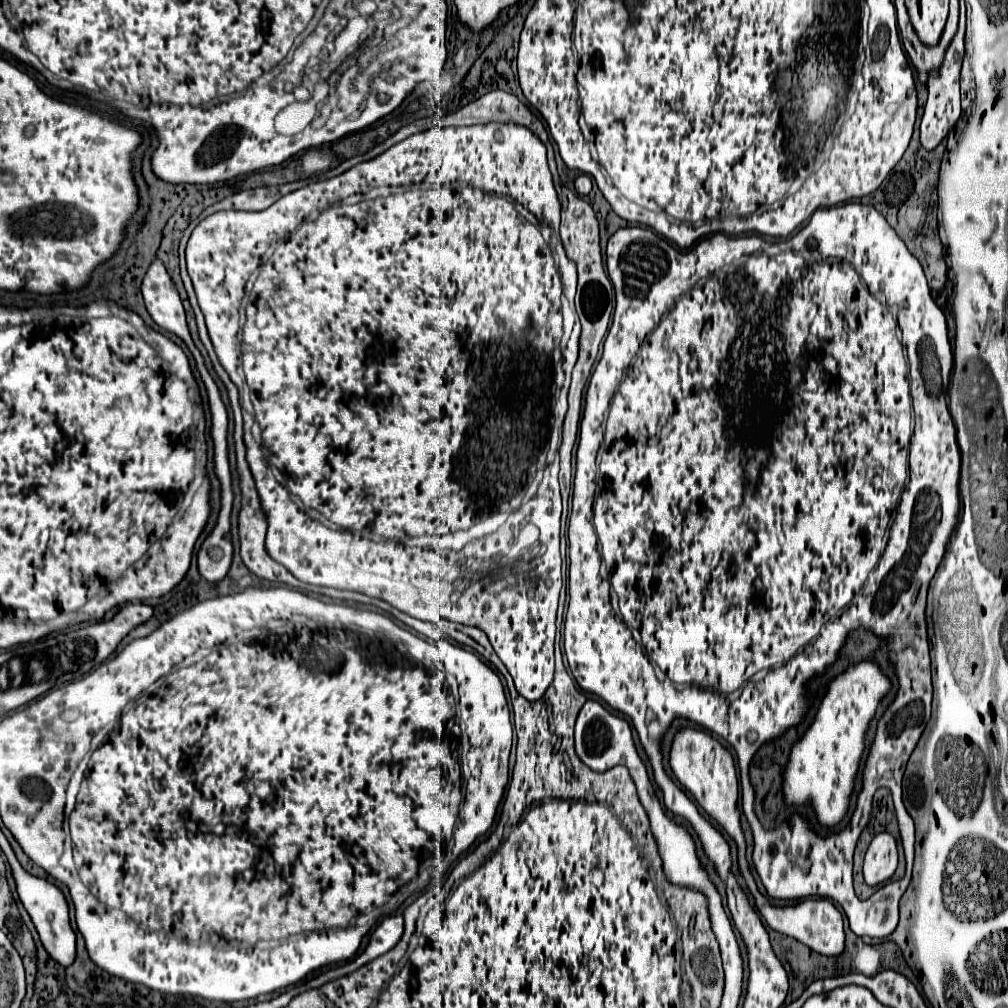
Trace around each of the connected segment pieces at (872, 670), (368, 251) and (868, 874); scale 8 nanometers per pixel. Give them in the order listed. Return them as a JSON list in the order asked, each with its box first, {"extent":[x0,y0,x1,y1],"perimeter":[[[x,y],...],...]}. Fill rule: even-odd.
[{"extent":[783,661,889,825],"perimeter":[[[871,661],[851,665],[843,675],[831,681],[813,725],[791,749],[783,775],[783,793],[787,803],[803,805],[811,801],[821,825],[835,825],[845,817],[863,753],[863,733],[875,715],[875,707],[889,689],[889,679]]]},{"extent":[185,123,581,701],"perimeter":[[[487,123],[487,125],[473,125],[473,127],[431,127],[431,129],[427,129],[427,131],[421,131],[421,133],[415,133],[415,135],[411,135],[411,137],[407,137],[407,139],[403,139],[403,141],[401,141],[401,143],[397,143],[397,145],[393,145],[393,147],[391,147],[391,149],[387,149],[387,151],[385,151],[385,153],[381,153],[381,155],[379,155],[379,157],[375,157],[375,159],[371,159],[371,161],[365,161],[365,163],[359,163],[359,165],[355,165],[355,167],[351,167],[351,169],[349,169],[349,171],[345,171],[345,173],[341,173],[341,175],[337,175],[337,177],[331,177],[331,179],[325,179],[325,181],[317,181],[317,183],[311,183],[311,185],[307,185],[307,187],[301,187],[301,189],[297,189],[297,191],[293,191],[293,193],[289,193],[289,195],[285,195],[285,197],[281,197],[281,199],[279,199],[279,201],[277,201],[277,203],[273,203],[273,205],[271,205],[271,207],[267,207],[267,209],[265,209],[265,211],[255,211],[255,213],[249,213],[249,211],[217,211],[217,213],[213,213],[213,215],[209,215],[209,217],[205,217],[205,219],[203,219],[203,221],[201,221],[201,223],[199,223],[199,225],[197,225],[197,227],[195,227],[195,229],[193,229],[193,233],[191,233],[191,239],[189,239],[189,243],[187,243],[187,249],[185,249],[185,255],[187,255],[187,271],[189,271],[189,277],[191,277],[191,281],[193,281],[193,287],[195,287],[195,293],[197,293],[197,301],[199,301],[199,307],[201,307],[201,311],[203,311],[203,315],[205,315],[205,323],[207,323],[207,329],[209,329],[209,337],[211,337],[211,341],[213,341],[213,347],[215,347],[215,351],[217,351],[217,357],[219,357],[219,361],[221,361],[221,365],[223,365],[223,367],[225,367],[225,369],[227,369],[227,373],[229,373],[229,377],[231,377],[231,379],[233,379],[233,383],[235,383],[235,385],[237,385],[237,387],[239,387],[239,395],[240,395],[240,403],[241,403],[241,406],[242,406],[242,409],[243,409],[243,410],[245,410],[245,411],[252,411],[252,409],[254,409],[254,407],[253,407],[253,405],[255,405],[255,413],[257,413],[257,421],[259,421],[259,425],[261,425],[261,429],[263,429],[263,432],[262,432],[262,437],[261,437],[261,441],[260,441],[260,443],[259,443],[259,442],[257,442],[257,441],[256,441],[256,440],[255,440],[255,439],[254,439],[254,437],[253,437],[253,435],[252,435],[252,432],[251,432],[251,429],[252,429],[252,426],[253,426],[253,424],[254,424],[254,423],[255,423],[255,419],[254,419],[254,415],[253,415],[253,414],[251,414],[251,413],[248,413],[248,414],[245,414],[245,415],[244,415],[244,417],[246,417],[246,418],[247,418],[247,417],[248,417],[248,421],[247,421],[247,422],[246,422],[246,421],[244,421],[244,422],[243,422],[243,423],[244,423],[244,425],[243,425],[243,428],[244,428],[244,436],[243,436],[243,439],[244,439],[244,443],[245,443],[245,446],[246,446],[246,459],[247,459],[247,461],[248,461],[248,463],[249,463],[249,467],[250,467],[250,470],[251,470],[251,473],[252,473],[252,475],[253,475],[253,477],[254,477],[254,479],[255,479],[255,483],[257,483],[257,491],[259,491],[259,497],[261,497],[261,505],[263,505],[263,511],[265,511],[265,515],[267,515],[267,521],[269,521],[269,531],[267,531],[267,551],[269,551],[269,555],[271,555],[271,557],[273,557],[273,559],[275,559],[275,561],[279,561],[279,563],[281,563],[281,565],[283,565],[283,567],[285,567],[285,569],[287,569],[287,571],[289,571],[289,573],[291,573],[291,575],[295,575],[295,577],[297,577],[297,579],[299,579],[299,581],[303,581],[303,583],[309,583],[309,585],[323,585],[323,587],[333,587],[333,589],[345,589],[345,591],[357,591],[357,593],[363,593],[363,595],[369,595],[369,597],[377,597],[377,599],[383,599],[383,601],[387,601],[387,603],[389,603],[389,605],[393,605],[393,607],[395,607],[395,609],[399,609],[399,611],[403,611],[403,613],[407,613],[407,615],[411,615],[411,617],[415,617],[415,619],[425,619],[425,621],[433,621],[433,613],[437,613],[437,615],[439,615],[439,617],[445,617],[445,619],[449,619],[449,621],[455,621],[455,623],[461,623],[461,625],[473,625],[473,627],[479,627],[479,629],[481,629],[481,631],[483,631],[483,633],[485,633],[485,635],[487,635],[487,637],[489,637],[489,639],[491,639],[491,645],[493,645],[493,649],[495,649],[495,653],[497,653],[497,655],[499,655],[499,659],[501,659],[501,661],[503,661],[503,665],[505,665],[505,667],[507,667],[507,671],[509,671],[509,673],[511,673],[511,677],[513,677],[513,681],[515,681],[515,687],[517,687],[517,691],[519,691],[519,695],[523,695],[523,697],[525,697],[525,699],[529,699],[529,701],[537,701],[537,699],[541,699],[541,697],[543,697],[543,693],[545,693],[545,689],[547,689],[547,687],[549,687],[549,685],[551,685],[551,681],[553,681],[553,641],[555,641],[555,637],[556,637],[556,630],[557,630],[557,629],[556,629],[556,615],[557,615],[557,609],[558,609],[558,601],[559,601],[559,595],[560,595],[560,591],[561,591],[561,554],[560,554],[560,525],[561,525],[561,493],[560,493],[560,486],[559,486],[559,479],[558,479],[558,473],[559,473],[559,457],[558,457],[558,455],[556,455],[556,457],[555,457],[555,460],[554,460],[554,462],[553,462],[553,463],[551,463],[551,464],[550,464],[550,465],[548,465],[548,466],[547,466],[547,467],[546,467],[546,468],[545,468],[545,470],[544,470],[544,473],[543,473],[543,479],[542,479],[542,482],[541,482],[541,483],[539,483],[539,489],[537,489],[537,493],[535,493],[535,497],[533,497],[533,499],[530,499],[530,500],[528,500],[528,502],[527,502],[527,505],[521,505],[521,506],[520,506],[520,507],[519,507],[519,508],[518,508],[518,509],[516,509],[516,510],[514,510],[514,509],[512,509],[512,508],[511,508],[511,507],[510,507],[510,505],[511,505],[511,501],[513,501],[513,499],[517,499],[517,497],[519,497],[519,495],[521,495],[521,493],[523,493],[523,489],[525,489],[525,487],[527,487],[527,485],[531,485],[531,483],[533,483],[533,479],[535,479],[535,475],[537,475],[537,465],[539,465],[539,457],[541,457],[541,455],[543,455],[543,451],[545,451],[545,449],[547,449],[547,445],[549,445],[549,439],[551,439],[551,431],[553,431],[553,423],[555,423],[555,425],[557,425],[557,431],[561,431],[561,429],[559,429],[559,427],[562,427],[562,425],[563,425],[563,424],[562,424],[562,423],[563,423],[563,420],[564,420],[564,417],[565,417],[565,414],[566,414],[566,411],[567,411],[567,408],[566,408],[566,409],[565,409],[565,408],[564,408],[564,409],[558,409],[558,410],[559,410],[559,411],[557,411],[557,409],[555,409],[555,393],[557,393],[557,391],[559,391],[559,397],[557,397],[557,403],[559,403],[559,407],[565,407],[565,401],[567,401],[567,389],[569,389],[569,381],[571,381],[571,369],[573,369],[573,365],[575,365],[575,361],[577,361],[577,349],[579,349],[579,337],[580,337],[580,334],[581,334],[581,324],[580,324],[580,321],[579,321],[579,320],[576,320],[576,322],[575,322],[575,325],[574,325],[574,327],[573,327],[573,330],[572,330],[572,333],[571,333],[571,335],[570,335],[570,337],[569,337],[569,340],[568,340],[568,342],[567,342],[567,347],[565,347],[565,351],[563,351],[563,352],[562,352],[562,355],[563,355],[563,357],[561,357],[561,347],[559,347],[559,341],[561,341],[561,335],[563,335],[563,320],[564,320],[564,319],[565,319],[565,318],[566,318],[566,317],[567,317],[567,314],[566,314],[566,316],[565,316],[565,314],[564,314],[564,312],[566,312],[566,311],[567,311],[567,310],[571,310],[571,314],[570,314],[570,316],[571,316],[571,318],[570,318],[570,323],[571,323],[571,322],[572,322],[572,320],[573,320],[573,319],[574,319],[574,318],[575,318],[575,310],[574,310],[574,307],[571,307],[571,305],[573,305],[573,306],[574,306],[574,299],[575,299],[575,295],[576,295],[576,289],[577,289],[577,269],[575,269],[575,263],[573,263],[573,261],[569,261],[569,259],[567,259],[567,255],[565,255],[565,249],[564,249],[564,247],[563,247],[563,245],[562,245],[562,243],[561,243],[561,241],[559,241],[559,240],[558,240],[558,239],[557,239],[557,238],[556,238],[556,236],[559,236],[559,234],[558,234],[558,232],[557,232],[557,231],[558,231],[558,230],[559,230],[559,225],[560,225],[560,213],[561,213],[561,204],[560,204],[560,202],[559,202],[559,201],[557,201],[557,197],[558,197],[558,196],[557,196],[557,192],[556,192],[556,190],[555,190],[555,187],[554,187],[554,184],[553,184],[553,181],[551,181],[551,171],[549,171],[549,167],[547,167],[547,155],[545,155],[545,145],[543,145],[543,143],[541,143],[541,141],[539,141],[539,139],[537,139],[537,137],[535,137],[535,135],[531,135],[531,131],[529,131],[529,129],[527,129],[527,127],[521,127],[521,125],[515,125],[515,123],[507,123],[507,125],[499,125],[499,123]],[[509,197],[511,197],[511,199],[513,199],[513,201],[515,201],[515,203],[521,203],[521,205],[523,205],[523,207],[525,207],[525,209],[529,209],[529,211],[531,211],[531,213],[533,213],[533,215],[535,215],[535,217],[536,217],[536,219],[537,219],[537,223],[538,223],[538,227],[537,227],[537,225],[531,225],[531,223],[529,223],[529,221],[527,221],[527,219],[523,219],[523,217],[521,217],[521,215],[519,215],[519,213],[517,213],[517,211],[515,211],[515,205],[513,205],[513,203],[511,203],[511,201],[509,201]],[[313,211],[315,211],[315,213],[319,213],[319,217],[317,217],[317,219],[315,219],[315,221],[307,221],[307,217],[309,217],[309,215],[311,215],[311,213],[313,213]],[[240,330],[241,330],[241,331],[242,331],[242,332],[243,332],[243,371],[245,371],[245,375],[239,375],[239,373],[237,373],[237,363],[239,363],[239,353],[241,353],[241,343],[239,343],[239,339],[237,339],[237,333],[239,333],[239,331],[240,331]],[[275,469],[278,469],[278,470],[280,470],[280,472],[281,472],[281,473],[282,473],[282,474],[283,474],[283,476],[284,476],[284,477],[286,477],[286,475],[289,475],[289,481],[287,481],[287,487],[289,487],[289,491],[291,491],[291,493],[293,493],[293,495],[297,495],[297,497],[301,497],[301,501],[303,501],[303,505],[305,505],[305,507],[313,507],[313,509],[317,509],[317,511],[319,511],[319,512],[317,512],[317,511],[315,511],[315,514],[314,514],[314,513],[311,513],[311,515],[309,515],[309,514],[308,514],[308,513],[307,513],[307,511],[303,511],[303,509],[299,509],[299,507],[297,507],[297,505],[295,505],[295,501],[293,501],[293,497],[291,497],[291,495],[287,495],[287,487],[286,487],[286,486],[285,486],[285,487],[283,487],[283,485],[284,485],[284,483],[283,483],[283,482],[282,482],[282,481],[280,481],[280,480],[279,480],[279,479],[278,479],[278,478],[277,478],[277,477],[276,477],[276,476],[275,476],[275,475],[274,475],[274,470],[275,470]],[[515,571],[517,571],[517,583],[497,583],[497,581],[501,581],[501,577],[507,577],[507,575],[511,575],[511,573],[515,573]]]},{"extent":[863,833,897,887],"perimeter":[[[889,833],[875,835],[865,853],[865,863],[863,863],[865,883],[873,887],[883,881],[889,881],[895,869],[897,869],[897,843],[893,835]]]}]

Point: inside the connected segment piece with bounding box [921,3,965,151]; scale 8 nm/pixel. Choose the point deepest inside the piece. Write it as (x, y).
(943, 108)

